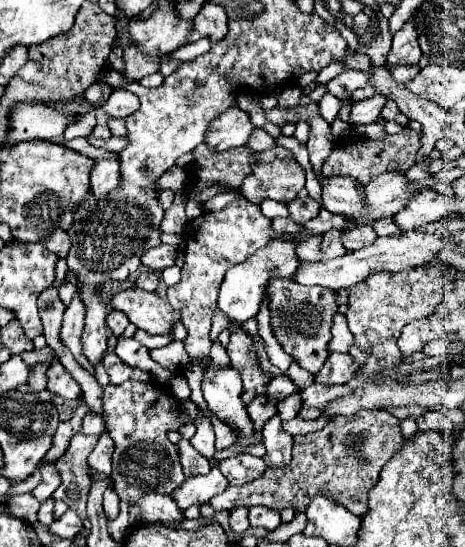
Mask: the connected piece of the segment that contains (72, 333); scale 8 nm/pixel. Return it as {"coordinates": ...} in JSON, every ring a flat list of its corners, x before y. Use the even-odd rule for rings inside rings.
{"coordinates":[[79,295,71,301,71,305,65,311,63,325,61,325,61,343,73,353,77,363,91,375,95,375,95,369,87,359,83,359,83,349,81,349,81,333,83,333,83,321,85,321,85,305,81,303]]}

